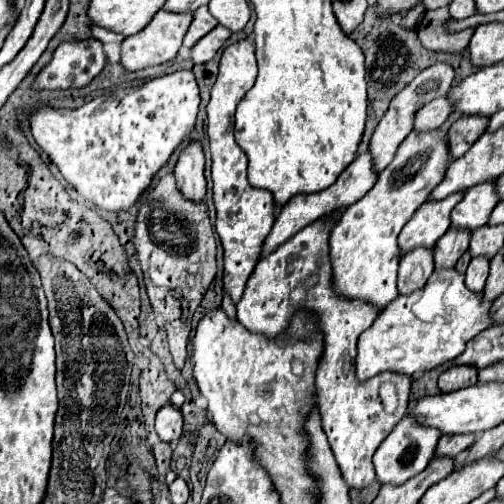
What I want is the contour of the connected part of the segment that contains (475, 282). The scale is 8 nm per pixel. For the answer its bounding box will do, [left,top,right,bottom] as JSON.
[466,256,490,292]

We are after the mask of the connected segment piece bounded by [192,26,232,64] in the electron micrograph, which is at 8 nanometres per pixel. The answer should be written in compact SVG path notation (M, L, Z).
M216 26L212 32L208 32L194 48L192 48L192 60L194 64L206 64L216 56L216 52L224 46L224 42L230 38L232 32L224 26Z

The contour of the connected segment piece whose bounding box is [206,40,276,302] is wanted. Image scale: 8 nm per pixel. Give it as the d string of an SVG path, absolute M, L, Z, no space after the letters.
M240 40L228 46L220 60L220 74L212 86L212 96L208 102L208 136L210 136L210 152L212 152L212 198L216 206L216 232L220 236L224 248L224 290L230 292L232 300L238 302L246 280L250 278L252 270L256 268L264 238L268 236L274 224L276 206L272 202L272 194L268 190L252 188L246 178L248 158L240 150L234 140L232 124L234 124L234 110L244 94L254 86L256 80L256 56L254 44L250 40Z

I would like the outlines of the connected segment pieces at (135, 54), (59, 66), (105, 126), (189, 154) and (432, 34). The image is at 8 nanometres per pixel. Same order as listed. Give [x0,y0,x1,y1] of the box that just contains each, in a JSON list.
[[122,10,194,70],[34,40,106,90],[30,70,198,210],[174,142,206,202],[418,8,474,52]]

